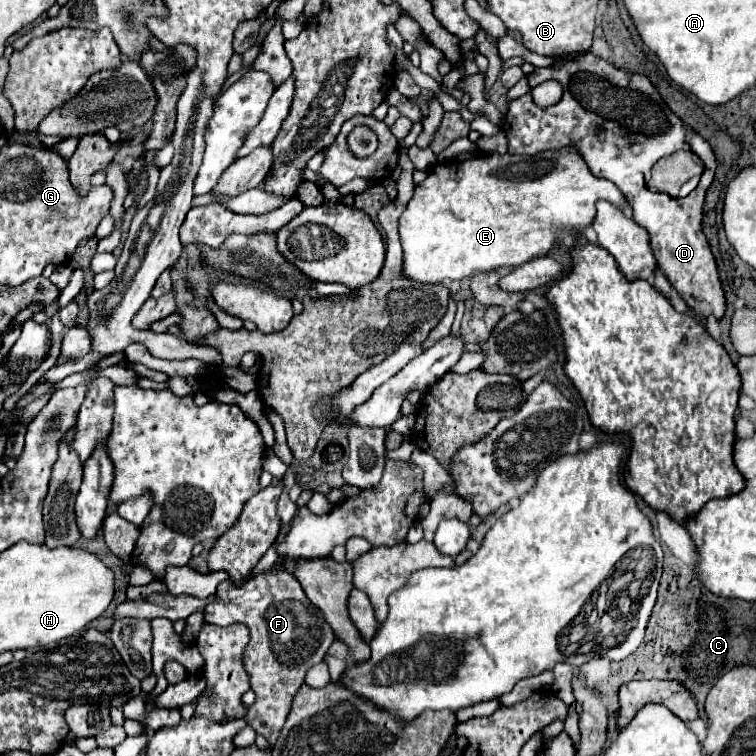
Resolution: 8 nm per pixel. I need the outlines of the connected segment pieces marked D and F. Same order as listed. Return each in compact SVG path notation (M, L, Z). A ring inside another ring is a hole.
M591 53L581 55L579 59L569 63L557 63L553 67L535 69L533 73L529 73L531 87L543 83L545 79L567 79L563 99L547 109L537 107L529 93L509 101L509 111L503 119L503 131L509 139L509 155L537 155L547 149L561 149L565 145L575 145L583 155L583 159L587 161L591 173L596 177L613 181L625 195L633 211L635 223L645 227L651 237L651 249L655 253L659 269L683 297L689 309L699 317L715 315L715 319L719 321L725 315L727 301L717 273L715 257L703 233L703 201L715 177L715 167L717 167L709 143L691 127L685 127L687 143L691 145L693 153L701 157L705 173L701 175L697 189L693 189L693 193L689 193L683 199L673 199L665 197L663 193L653 193L651 189L645 189L645 179L641 177L639 167L635 167L635 153L631 151L631 145L623 147L617 145L621 139L625 139L625 133L651 135L653 131L665 129L667 121L661 109L663 107L661 97L657 89L651 85L651 81L643 75L631 75L629 81L629 77L621 69L609 65L605 59L595 57ZM595 107L601 107L601 115L591 111L598 109ZM597 125L603 127L601 133L595 131Z
M257 573L243 587L223 581L217 587L221 605L211 605L204 611L204 623L227 626L245 623L251 631L251 641L245 651L245 667L251 675L251 689L257 699L249 707L245 719L271 745L277 741L293 697L305 683L307 671L323 661L323 655L335 641L333 631L323 619L323 613L305 597L299 581L291 573Z

